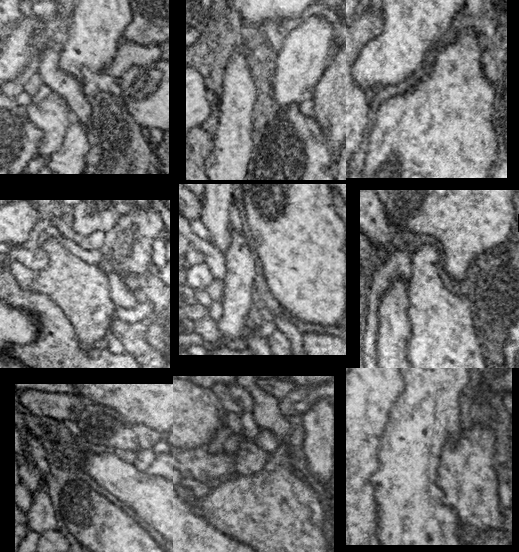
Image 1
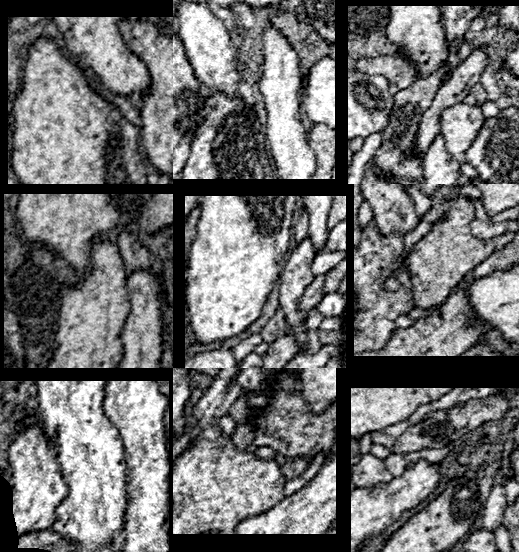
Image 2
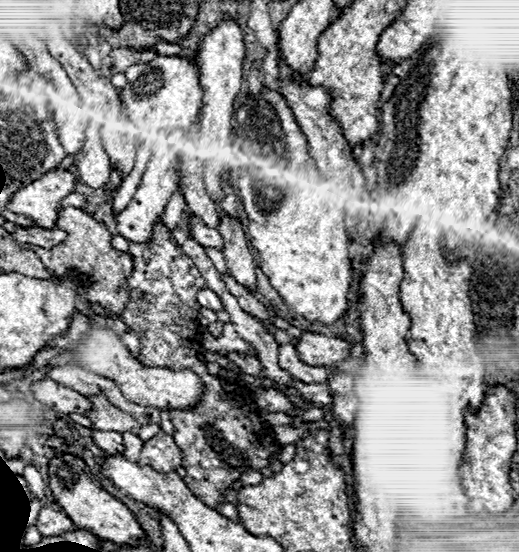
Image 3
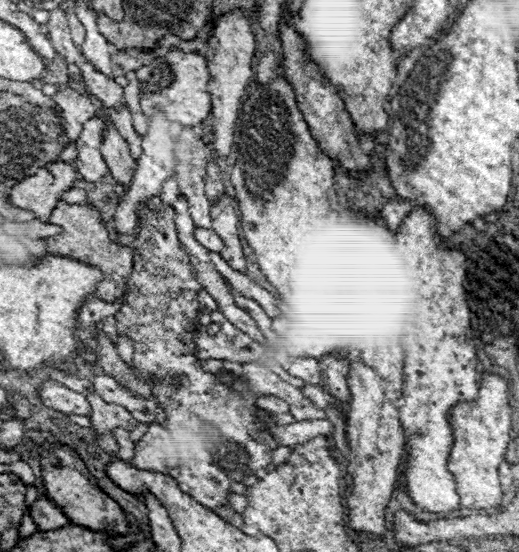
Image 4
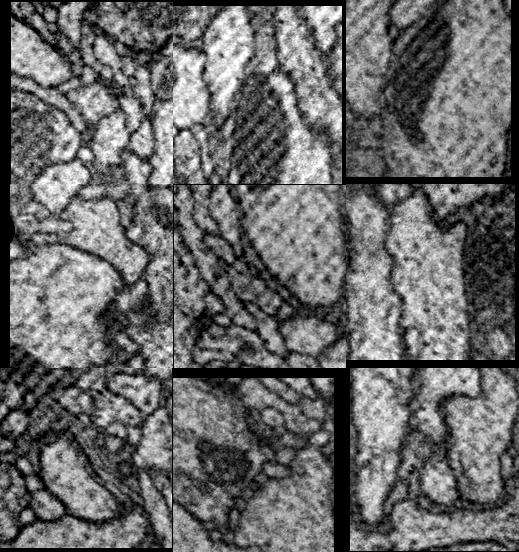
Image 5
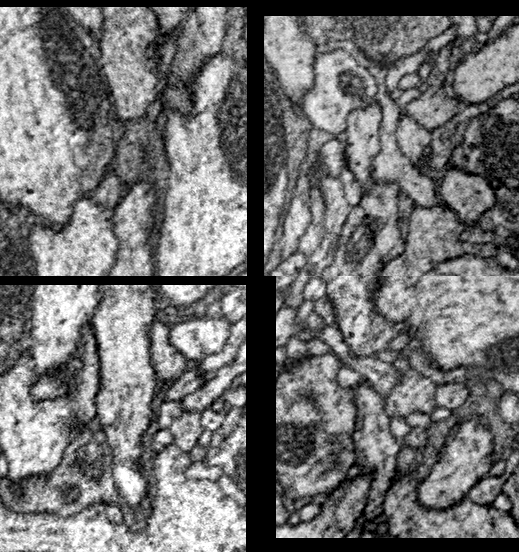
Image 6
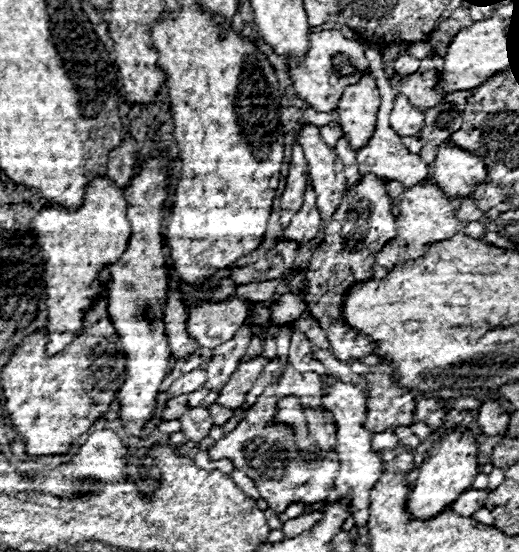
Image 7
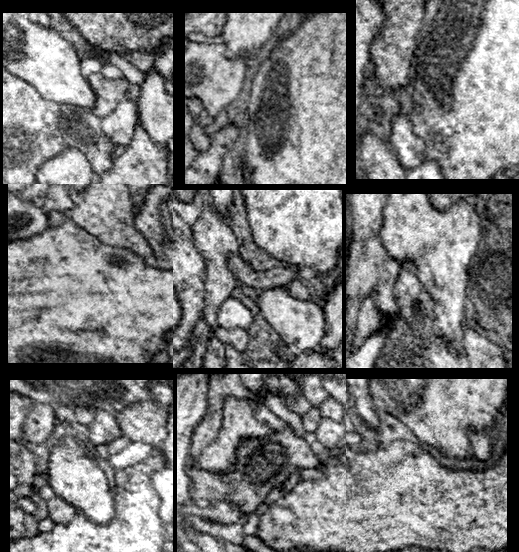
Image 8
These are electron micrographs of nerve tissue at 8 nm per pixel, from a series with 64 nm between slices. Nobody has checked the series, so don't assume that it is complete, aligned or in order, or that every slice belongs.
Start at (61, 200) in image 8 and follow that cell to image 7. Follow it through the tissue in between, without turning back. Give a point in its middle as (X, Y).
(467, 213)

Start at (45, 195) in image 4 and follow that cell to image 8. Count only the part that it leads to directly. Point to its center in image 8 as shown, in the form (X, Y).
(69, 178)

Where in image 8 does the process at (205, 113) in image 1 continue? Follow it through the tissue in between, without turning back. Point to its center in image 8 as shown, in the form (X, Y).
(201, 72)

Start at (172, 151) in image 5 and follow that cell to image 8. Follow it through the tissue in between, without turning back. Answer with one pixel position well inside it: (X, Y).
(159, 113)

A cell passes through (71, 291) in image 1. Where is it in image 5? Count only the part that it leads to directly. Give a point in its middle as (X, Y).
(96, 229)

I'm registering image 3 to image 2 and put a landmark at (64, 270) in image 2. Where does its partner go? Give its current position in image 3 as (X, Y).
(465, 261)

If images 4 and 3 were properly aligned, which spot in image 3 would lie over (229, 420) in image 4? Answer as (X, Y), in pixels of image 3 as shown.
(236, 422)

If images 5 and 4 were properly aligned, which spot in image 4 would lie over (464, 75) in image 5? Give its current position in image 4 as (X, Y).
(473, 83)

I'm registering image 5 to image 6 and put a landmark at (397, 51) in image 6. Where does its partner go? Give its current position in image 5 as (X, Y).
(135, 37)

